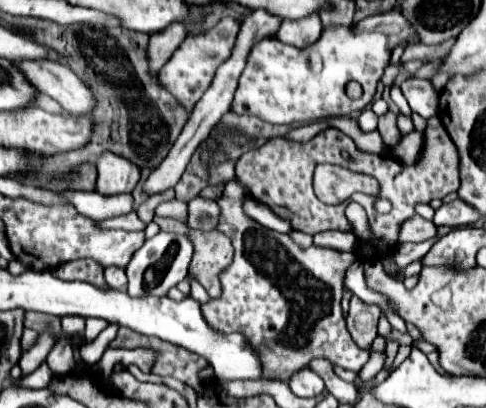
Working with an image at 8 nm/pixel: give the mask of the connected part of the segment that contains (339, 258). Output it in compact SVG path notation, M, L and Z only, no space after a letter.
M231 179L225 185L223 197L217 201L221 213L219 213L219 225L215 225L217 231L223 231L233 247L235 257L227 269L219 275L221 281L221 295L217 299L209 299L205 305L201 305L203 319L207 325L213 325L213 329L219 329L219 333L243 333L251 341L251 349L259 353L259 361L263 361L263 369L271 373L271 377L261 377L267 381L287 381L291 373L297 369L309 365L313 359L327 359L333 365L339 365L349 371L361 371L361 367L367 363L367 357L371 351L383 351L385 349L385 337L377 335L369 349L357 347L357 343L351 339L345 317L341 309L341 293L343 293L343 273L345 267L355 261L353 253L339 253L333 249L323 249L311 245L309 249L299 249L287 235L265 229L263 225L249 219L241 203L249 199L247 191Z

